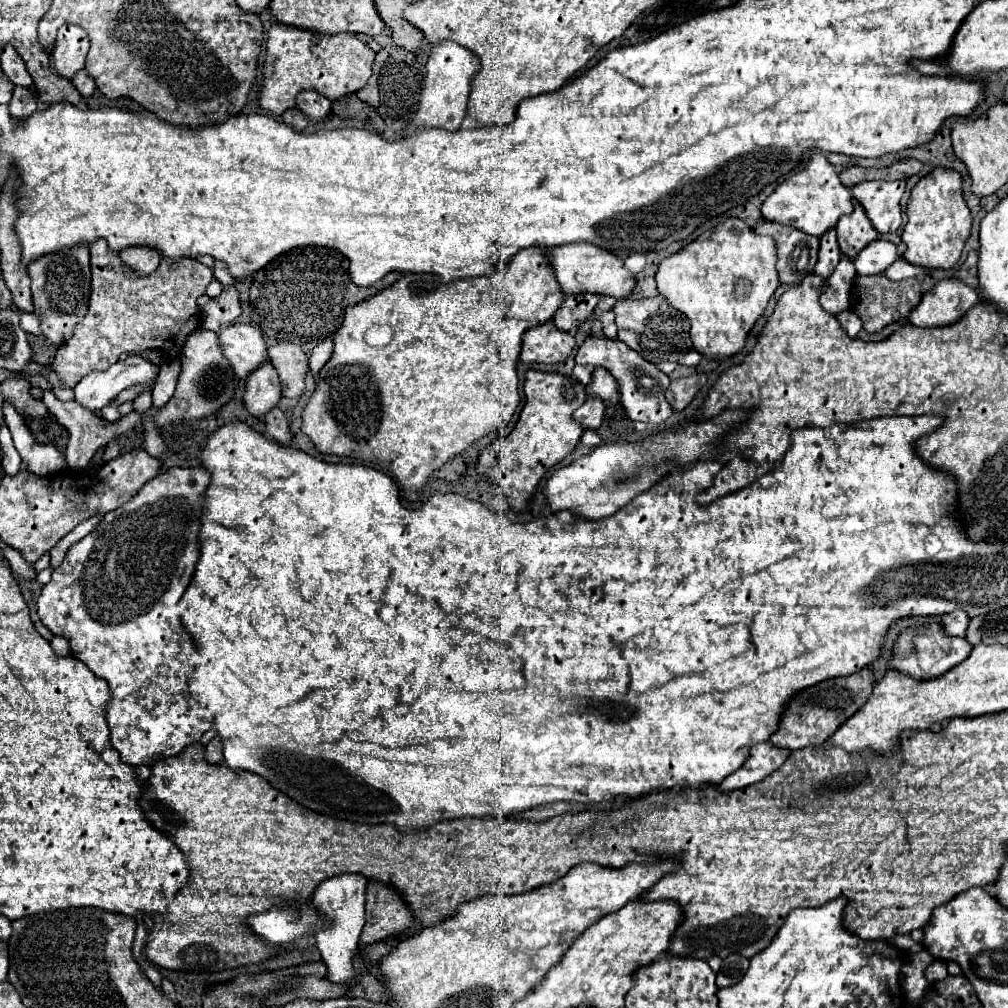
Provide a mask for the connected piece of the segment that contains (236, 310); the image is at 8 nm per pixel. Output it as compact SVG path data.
M226 286L220 296L210 298L208 304L202 306L202 326L206 330L218 332L222 324L232 324L240 316L240 292L234 286Z

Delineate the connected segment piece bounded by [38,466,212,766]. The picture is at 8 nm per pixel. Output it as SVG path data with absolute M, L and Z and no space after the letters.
M170 468L162 474L158 474L156 478L152 478L150 482L146 482L128 502L124 502L120 508L108 512L100 526L96 526L94 532L90 532L86 538L82 538L78 544L74 544L66 558L62 560L62 564L54 570L52 580L42 588L42 594L38 598L38 616L42 620L44 626L48 626L52 630L52 634L56 636L64 636L70 642L72 648L72 656L78 658L80 662L84 662L96 676L104 678L110 686L112 698L106 706L106 720L108 720L108 728L110 728L110 740L112 746L118 750L122 762L130 764L130 766L152 766L158 760L164 760L168 756L176 756L178 752L182 752L188 744L194 744L200 740L200 736L212 728L212 712L204 710L204 706L188 692L188 678L190 678L190 666L196 660L194 658L194 642L192 638L188 638L188 634L184 632L182 624L180 624L180 616L182 616L182 594L188 588L188 580L192 578L196 560L198 560L198 518L202 514L202 494L206 490L206 484L210 482L210 474L204 468Z

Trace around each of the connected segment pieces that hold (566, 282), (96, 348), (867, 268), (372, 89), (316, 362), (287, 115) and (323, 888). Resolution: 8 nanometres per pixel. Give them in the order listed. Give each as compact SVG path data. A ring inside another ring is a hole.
M588 242L562 244L558 248L550 248L546 250L546 260L550 268L554 270L554 276L564 294L592 292L592 294L604 294L614 298L626 298L636 286L634 276L622 266L622 260L616 254L606 252L604 248L598 248Z
M104 240L92 244L90 254L92 296L88 314L74 328L72 338L58 348L50 364L64 388L74 388L90 372L106 370L124 352L136 354L148 348L162 348L172 358L180 356L186 336L200 324L196 300L214 278L212 268L198 260L182 260L180 264L162 260L150 276L140 278L122 264L118 252L106 248Z
M872 240L860 254L856 264L856 272L862 276L870 274L882 274L894 260L898 260L898 250L892 242L886 240Z
M374 66L372 70L372 78L368 80L368 84L358 92L358 98L374 108L378 108L378 76L380 76L380 68L382 66Z
M324 338L324 340L320 340L314 346L312 356L310 356L310 368L312 368L314 374L326 364L326 360L330 358L330 354L332 354L332 340L330 338Z
M298 108L286 110L286 112L282 114L282 122L286 122L286 124L294 126L296 130L304 130L304 128L308 128L308 126L310 126L310 122L304 118L304 114L300 114L300 112L298 112Z
M340 874L336 878L328 878L328 880L320 882L312 896L314 906L320 912L324 912L326 916L330 916L330 920L332 920L332 926L328 930L316 932L316 946L322 954L322 960L328 966L330 980L338 982L338 984L344 984L346 980L350 980L354 976L352 958L356 954L360 934L365 925L366 882L368 880L362 874Z

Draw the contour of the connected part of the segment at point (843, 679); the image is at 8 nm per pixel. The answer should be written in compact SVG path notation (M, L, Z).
M862 668L850 676L840 676L840 678L830 678L824 682L818 682L810 688L804 688L802 692L794 694L790 702L786 704L778 730L770 736L770 744L788 748L788 750L798 750L798 748L808 748L808 746L818 746L830 734L838 730L842 722L846 722L870 696L872 692L872 674L870 670Z

